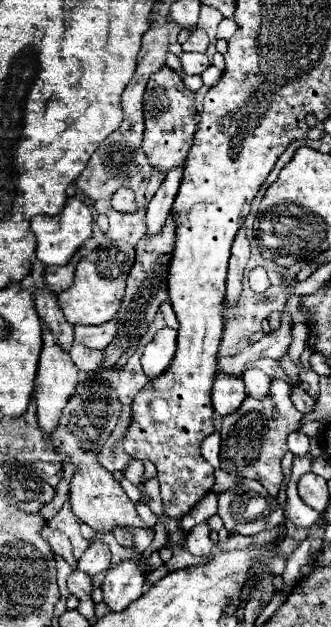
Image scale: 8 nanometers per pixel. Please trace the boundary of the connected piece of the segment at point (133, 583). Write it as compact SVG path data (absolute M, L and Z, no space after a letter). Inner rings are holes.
M134 559L122 561L106 573L102 583L104 603L110 607L110 611L124 611L132 601L142 597L144 581L146 575L138 569Z

